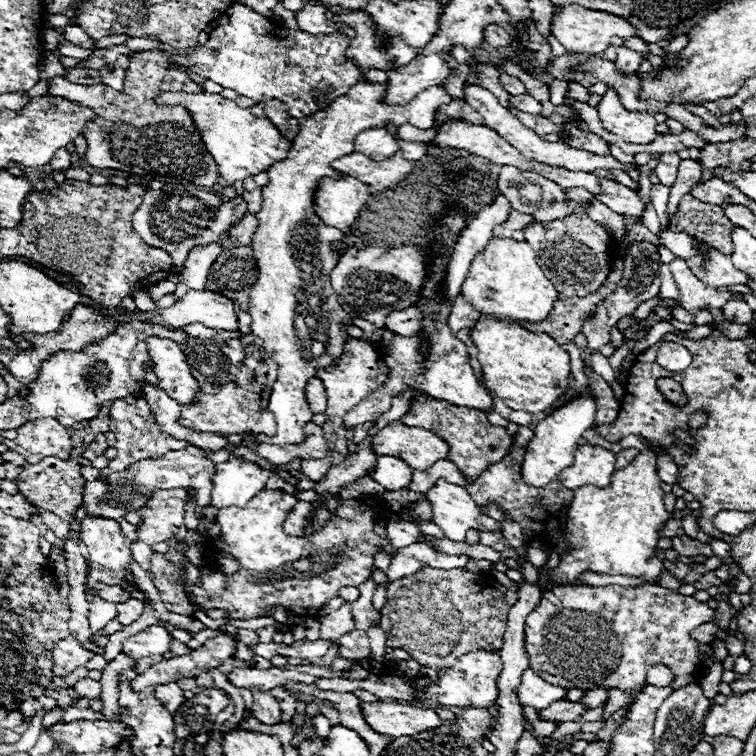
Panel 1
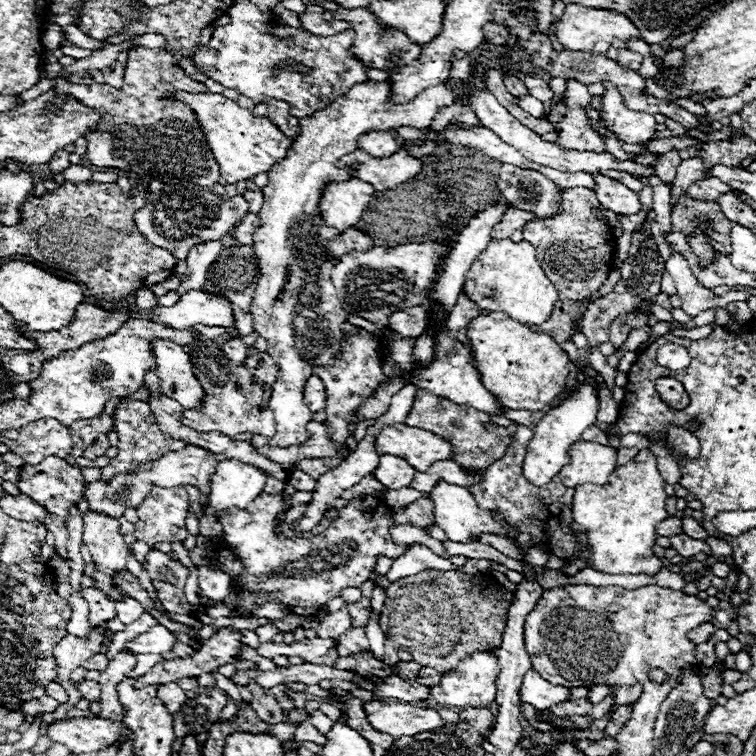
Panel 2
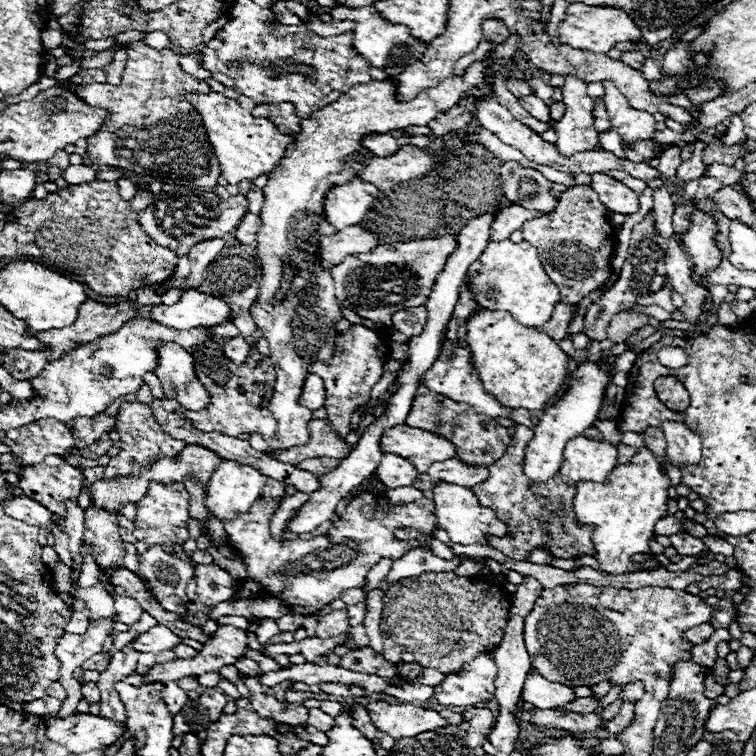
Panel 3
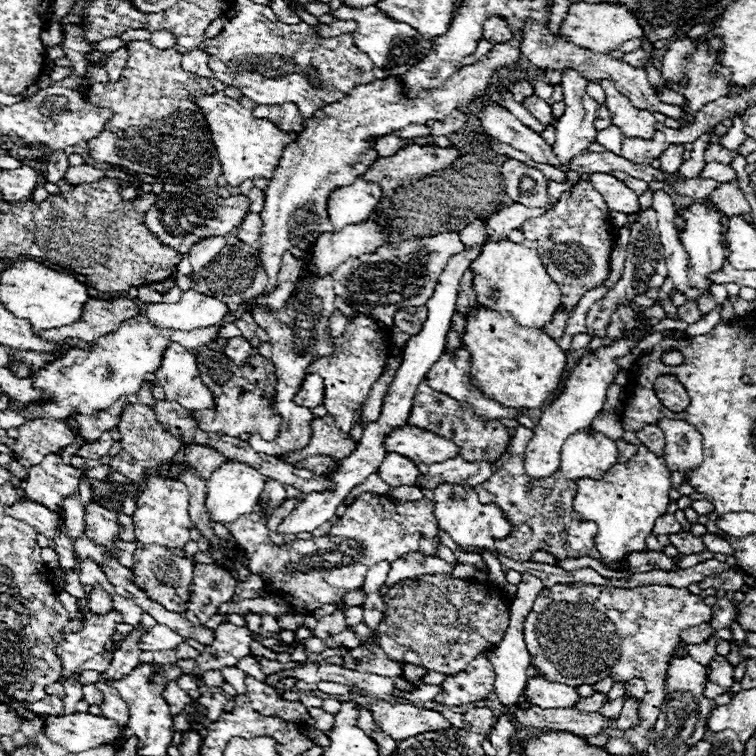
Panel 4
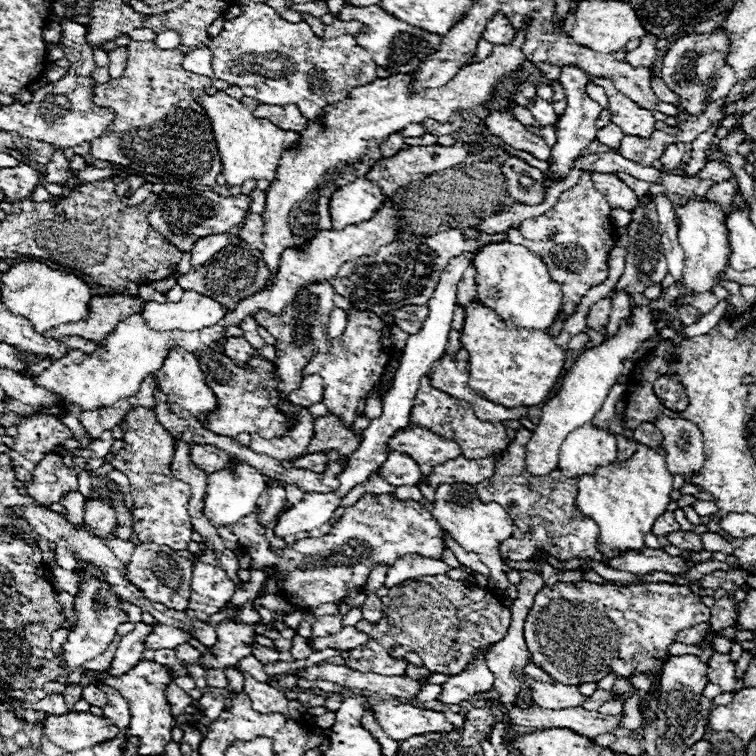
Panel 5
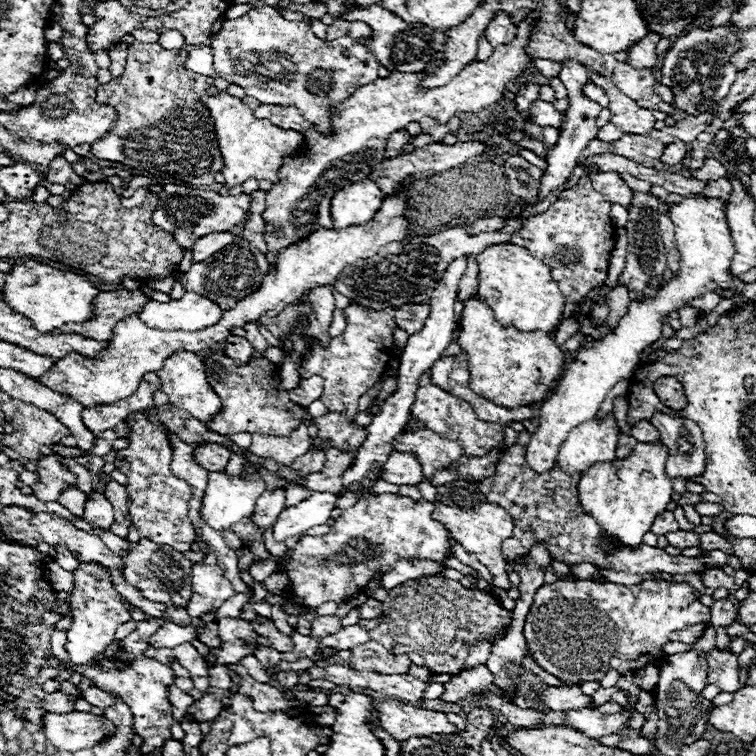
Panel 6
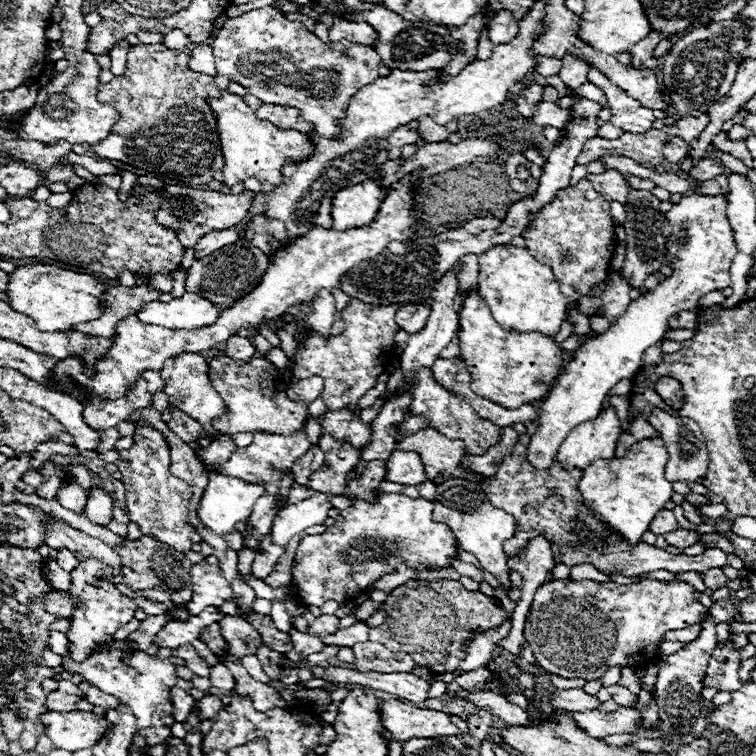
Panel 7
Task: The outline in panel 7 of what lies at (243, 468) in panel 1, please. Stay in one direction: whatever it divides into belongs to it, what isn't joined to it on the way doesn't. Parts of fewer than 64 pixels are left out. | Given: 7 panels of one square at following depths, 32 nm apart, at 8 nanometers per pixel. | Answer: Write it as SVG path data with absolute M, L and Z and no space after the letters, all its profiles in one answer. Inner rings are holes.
M210 472L208 474L208 486L202 494L200 500L200 508L198 508L198 518L200 522L218 532L218 534L228 534L234 530L234 524L248 518L252 514L252 508L256 504L256 500L264 494L264 486L262 484L252 484L252 482L244 482L240 478L234 476L226 476L222 472Z

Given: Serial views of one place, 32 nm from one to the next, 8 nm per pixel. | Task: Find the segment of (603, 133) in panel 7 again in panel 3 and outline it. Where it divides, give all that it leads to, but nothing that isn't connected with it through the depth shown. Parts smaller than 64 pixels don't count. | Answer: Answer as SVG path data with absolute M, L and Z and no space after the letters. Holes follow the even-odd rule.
M600 132L600 142L602 142L604 150L610 150L614 156L625 158L623 144L620 138L606 138L606 140L604 140L604 134Z

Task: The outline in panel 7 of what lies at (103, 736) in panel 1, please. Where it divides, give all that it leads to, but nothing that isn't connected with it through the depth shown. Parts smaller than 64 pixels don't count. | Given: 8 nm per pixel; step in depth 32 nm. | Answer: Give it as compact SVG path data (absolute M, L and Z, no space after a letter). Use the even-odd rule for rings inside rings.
M82 710L46 712L40 716L40 722L52 744L68 752L92 748L112 728L104 716Z

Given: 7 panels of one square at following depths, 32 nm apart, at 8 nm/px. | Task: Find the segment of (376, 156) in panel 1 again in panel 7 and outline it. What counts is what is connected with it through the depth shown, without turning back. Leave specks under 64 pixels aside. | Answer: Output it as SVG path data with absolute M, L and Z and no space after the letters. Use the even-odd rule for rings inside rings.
M400 126L396 132L392 132L392 136L388 138L388 144L390 144L390 150L388 150L388 158L398 158L402 152L402 146L404 144L414 144L418 140L418 132L412 132L408 130L408 126Z

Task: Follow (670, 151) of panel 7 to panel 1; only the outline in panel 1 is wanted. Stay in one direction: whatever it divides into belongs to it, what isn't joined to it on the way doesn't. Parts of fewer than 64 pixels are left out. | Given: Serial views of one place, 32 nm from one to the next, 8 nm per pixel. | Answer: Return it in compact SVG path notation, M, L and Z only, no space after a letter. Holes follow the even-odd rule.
M676 152L670 154L662 154L658 160L658 166L654 168L658 180L662 186L672 186L676 180L676 172L678 172L678 164L680 164L680 156Z

